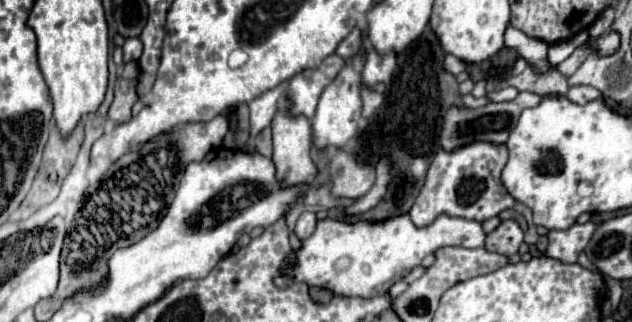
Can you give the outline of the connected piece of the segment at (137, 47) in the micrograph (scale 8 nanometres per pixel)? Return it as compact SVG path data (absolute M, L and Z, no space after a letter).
M126 39L122 49L124 49L124 63L138 61L142 55L142 41L140 39Z

